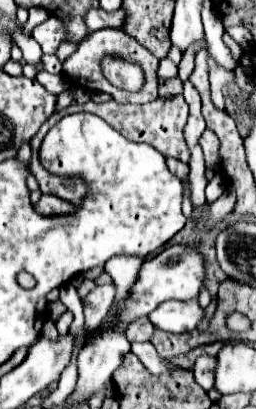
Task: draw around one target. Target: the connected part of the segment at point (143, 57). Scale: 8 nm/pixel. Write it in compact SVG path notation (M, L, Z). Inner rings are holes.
M100 29L100 31L90 33L78 45L78 51L64 61L64 75L68 75L70 81L76 87L82 87L82 89L88 89L88 91L104 91L104 93L110 93L118 103L140 105L158 98L158 80L156 76L158 63L160 63L160 59L156 59L144 45L140 45L134 37L126 35L122 29ZM104 57L120 57L120 59L126 59L130 63L140 65L142 71L144 71L144 85L142 89L139 92L133 93L114 87L104 77L104 73L102 73L102 61L104 61Z

